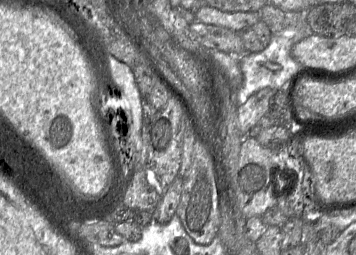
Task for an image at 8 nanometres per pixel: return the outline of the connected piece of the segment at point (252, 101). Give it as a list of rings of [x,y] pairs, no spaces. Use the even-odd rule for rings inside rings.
[[[263,88],[251,95],[247,101],[235,110],[235,126],[239,134],[247,135],[248,131],[258,124],[268,113],[271,99],[278,92],[272,88]]]

